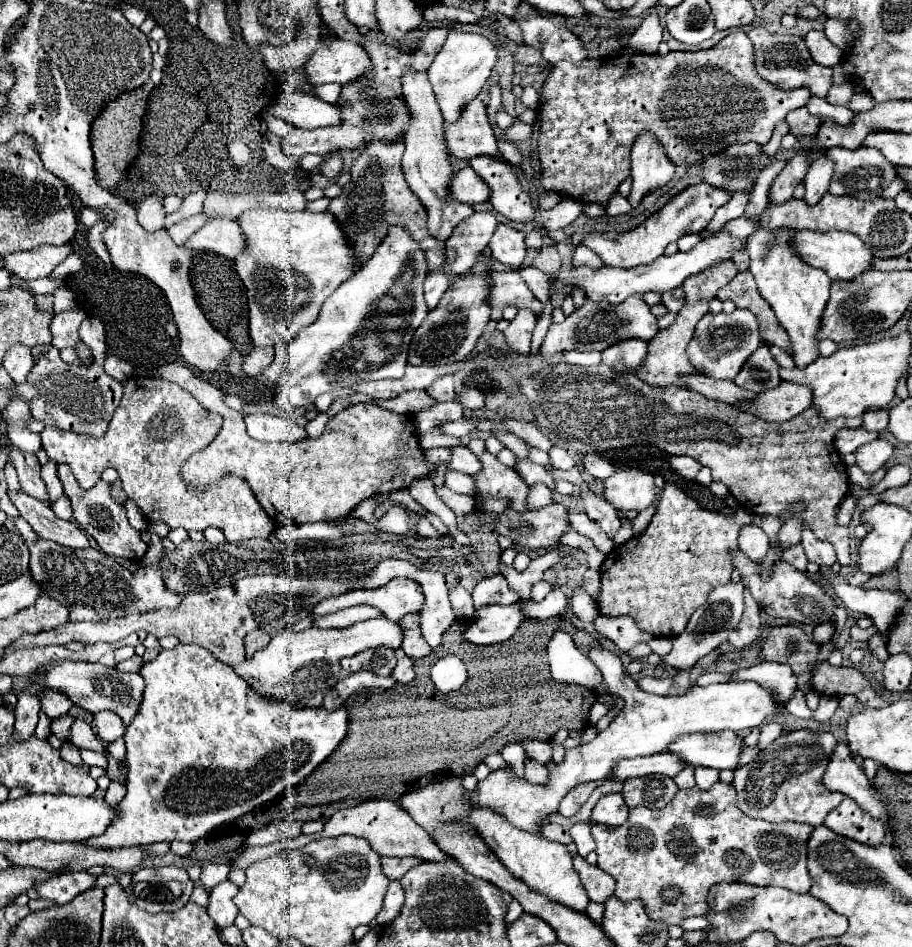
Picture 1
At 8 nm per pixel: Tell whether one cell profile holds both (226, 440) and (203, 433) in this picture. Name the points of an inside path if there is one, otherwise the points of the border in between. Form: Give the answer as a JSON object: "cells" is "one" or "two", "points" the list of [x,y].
{"cells":"two","points":[[203,406],[207,411],[222,417],[222,427],[219,434],[214,438],[214,441],[209,443],[208,447],[189,457]]}

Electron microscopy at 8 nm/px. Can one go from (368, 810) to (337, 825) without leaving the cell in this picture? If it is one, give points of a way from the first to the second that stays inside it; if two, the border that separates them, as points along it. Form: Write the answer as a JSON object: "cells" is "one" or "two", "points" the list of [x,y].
{"cells":"one","points":[[339,825]]}

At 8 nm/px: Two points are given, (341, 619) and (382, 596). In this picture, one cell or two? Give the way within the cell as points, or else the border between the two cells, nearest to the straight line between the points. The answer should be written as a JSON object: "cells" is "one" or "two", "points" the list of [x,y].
{"cells":"two","points":[[314,617],[332,615],[333,613],[337,613],[337,611],[342,611],[343,609],[359,606],[362,604],[373,606],[379,612],[379,615]]}

